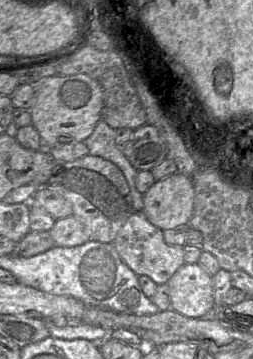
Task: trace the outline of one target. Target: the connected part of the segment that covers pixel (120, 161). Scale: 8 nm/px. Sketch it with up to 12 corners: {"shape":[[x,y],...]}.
{"shape":[[100,119],[83,142],[90,155],[115,164],[129,186],[134,211],[143,209],[138,170],[115,142],[116,129]]}

